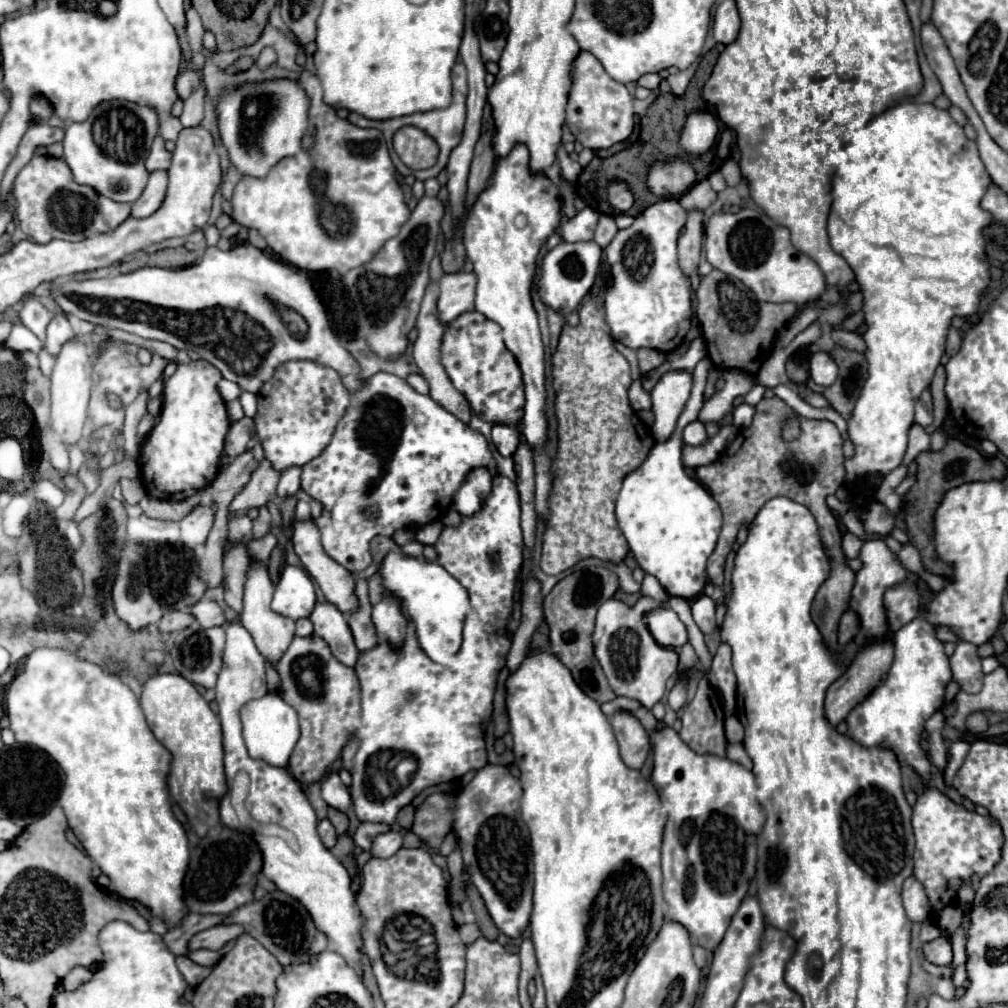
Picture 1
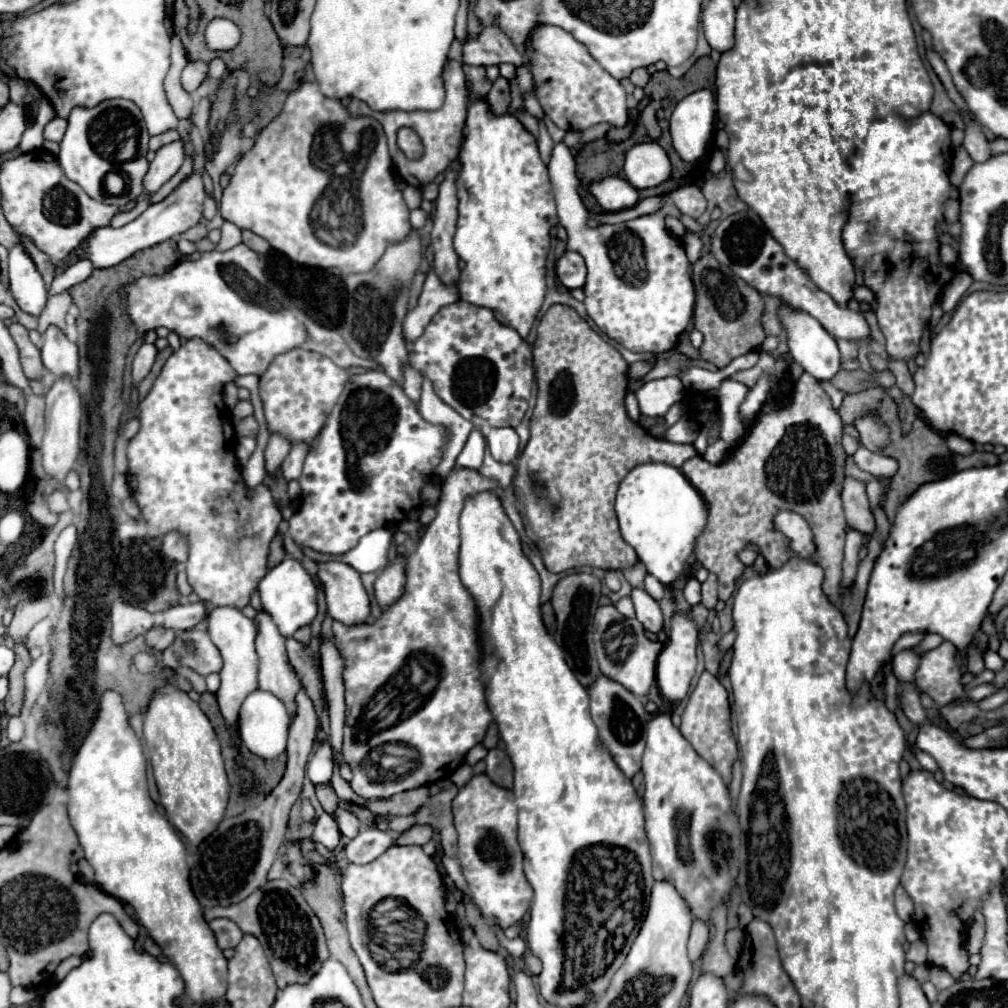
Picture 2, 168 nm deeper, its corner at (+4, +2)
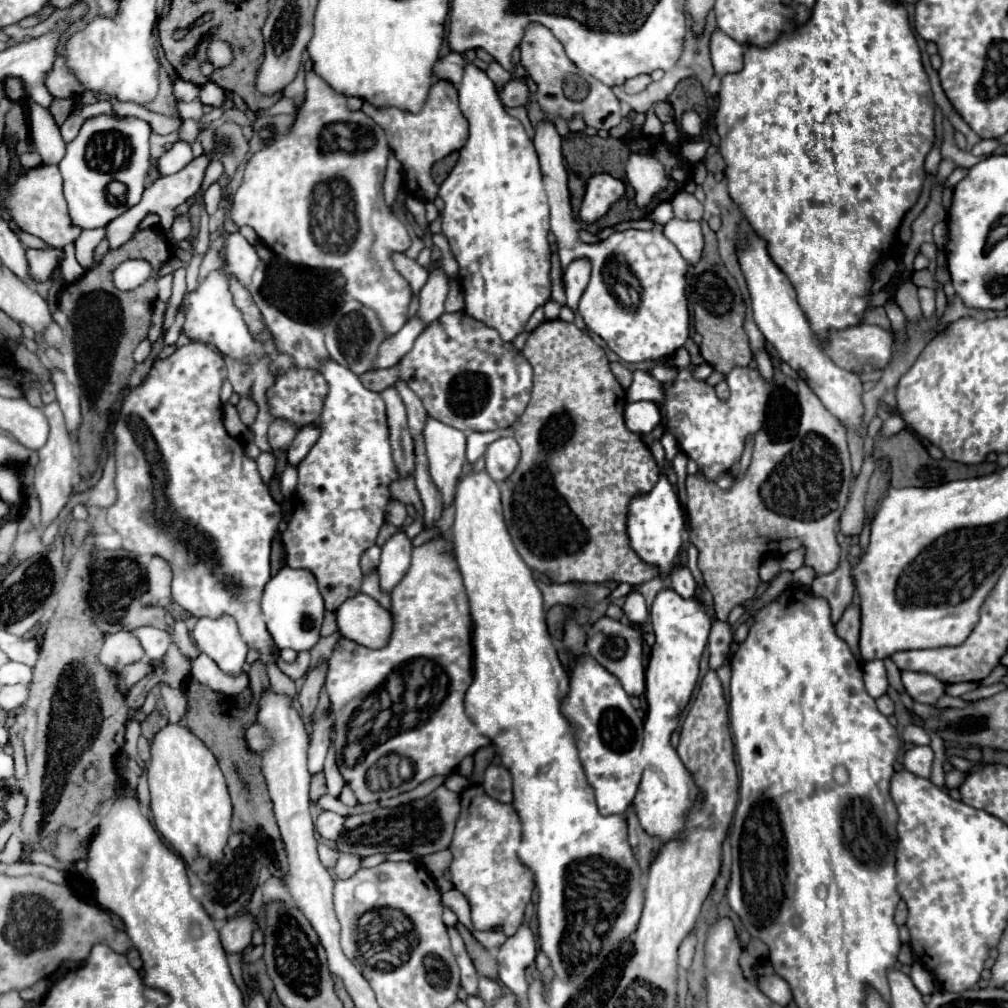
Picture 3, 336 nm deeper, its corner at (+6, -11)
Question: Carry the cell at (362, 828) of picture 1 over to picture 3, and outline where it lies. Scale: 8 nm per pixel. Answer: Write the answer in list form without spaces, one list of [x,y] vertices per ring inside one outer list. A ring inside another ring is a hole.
[[[321,811],[321,815],[315,821],[315,827],[317,827],[319,835],[323,839],[331,839],[331,841],[339,839],[339,835],[343,831],[343,825],[345,825],[345,817],[341,817],[333,811]]]

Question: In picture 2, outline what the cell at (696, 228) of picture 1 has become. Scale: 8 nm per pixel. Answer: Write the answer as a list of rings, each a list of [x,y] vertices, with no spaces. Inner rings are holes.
[[[695,184],[677,188],[677,190],[673,190],[669,196],[671,196],[671,200],[675,202],[675,206],[681,210],[681,214],[699,218],[699,216],[705,212],[707,200],[705,200],[701,188],[695,186]]]

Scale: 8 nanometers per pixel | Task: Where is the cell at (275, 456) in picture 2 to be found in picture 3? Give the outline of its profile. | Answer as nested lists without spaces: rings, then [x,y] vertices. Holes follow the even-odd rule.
[[[275,419],[269,425],[269,433],[267,435],[269,435],[271,449],[277,455],[277,453],[283,453],[283,451],[287,451],[291,447],[291,443],[293,443],[293,439],[297,435],[297,429],[291,423],[287,423],[287,421]]]

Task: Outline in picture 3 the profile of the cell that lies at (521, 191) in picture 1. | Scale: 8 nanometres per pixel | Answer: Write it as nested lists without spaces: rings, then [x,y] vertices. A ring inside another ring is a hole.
[[[471,63],[465,67],[465,77],[459,85],[459,105],[469,121],[469,139],[459,151],[457,165],[439,187],[439,197],[445,201],[441,213],[443,235],[459,263],[459,285],[465,295],[465,313],[497,329],[503,341],[515,341],[515,337],[525,331],[533,311],[545,305],[551,297],[551,249],[547,243],[549,205],[541,181],[539,157],[523,125],[503,109],[493,81]]]

